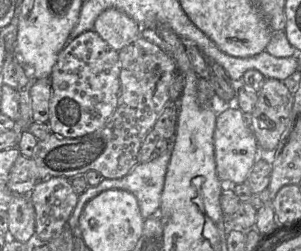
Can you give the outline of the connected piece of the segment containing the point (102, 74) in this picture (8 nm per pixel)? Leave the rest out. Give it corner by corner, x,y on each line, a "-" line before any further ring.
86,31
69,41
60,52
50,80
48,124
52,132
71,139
91,134
104,127
117,106
120,90
118,52
95,31

